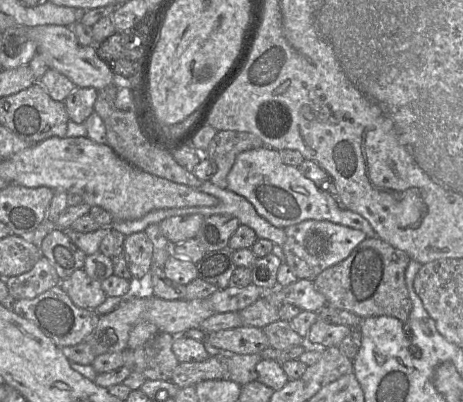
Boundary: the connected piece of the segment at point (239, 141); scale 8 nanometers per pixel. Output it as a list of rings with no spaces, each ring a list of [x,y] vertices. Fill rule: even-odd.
[[[236,130],[217,131],[207,150],[201,152],[204,157],[214,161],[217,171],[211,182],[222,189],[227,189],[227,176],[238,154],[243,151],[265,146],[256,135]]]

